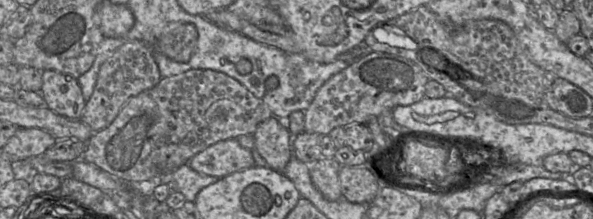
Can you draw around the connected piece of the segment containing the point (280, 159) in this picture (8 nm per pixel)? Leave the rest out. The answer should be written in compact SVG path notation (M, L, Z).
M270 117L259 124L253 137L255 149L268 167L282 173L292 157L293 136L288 130L288 119Z

